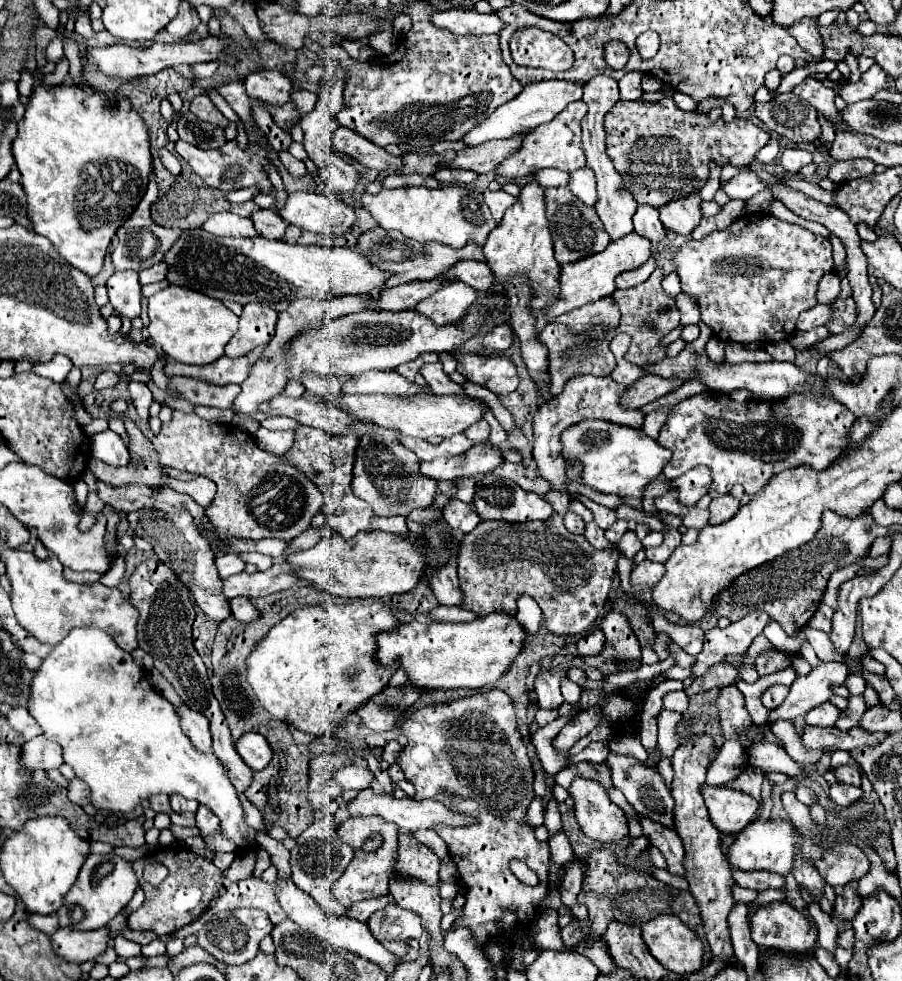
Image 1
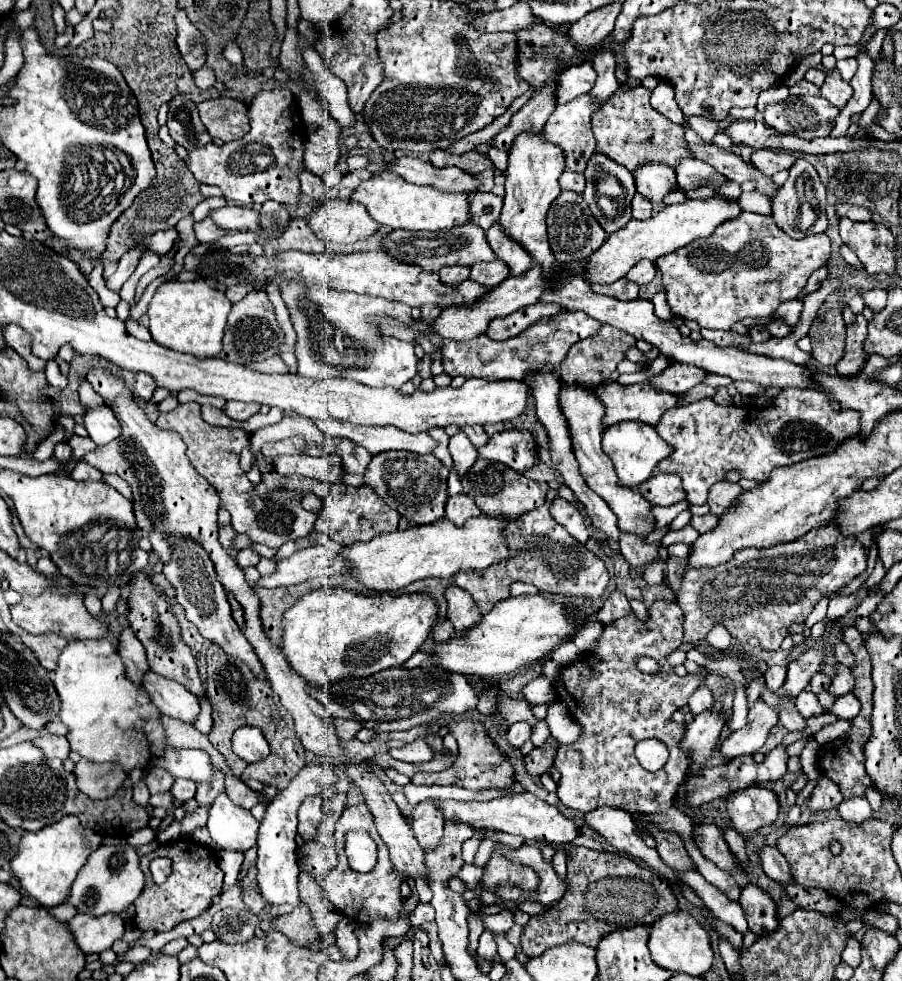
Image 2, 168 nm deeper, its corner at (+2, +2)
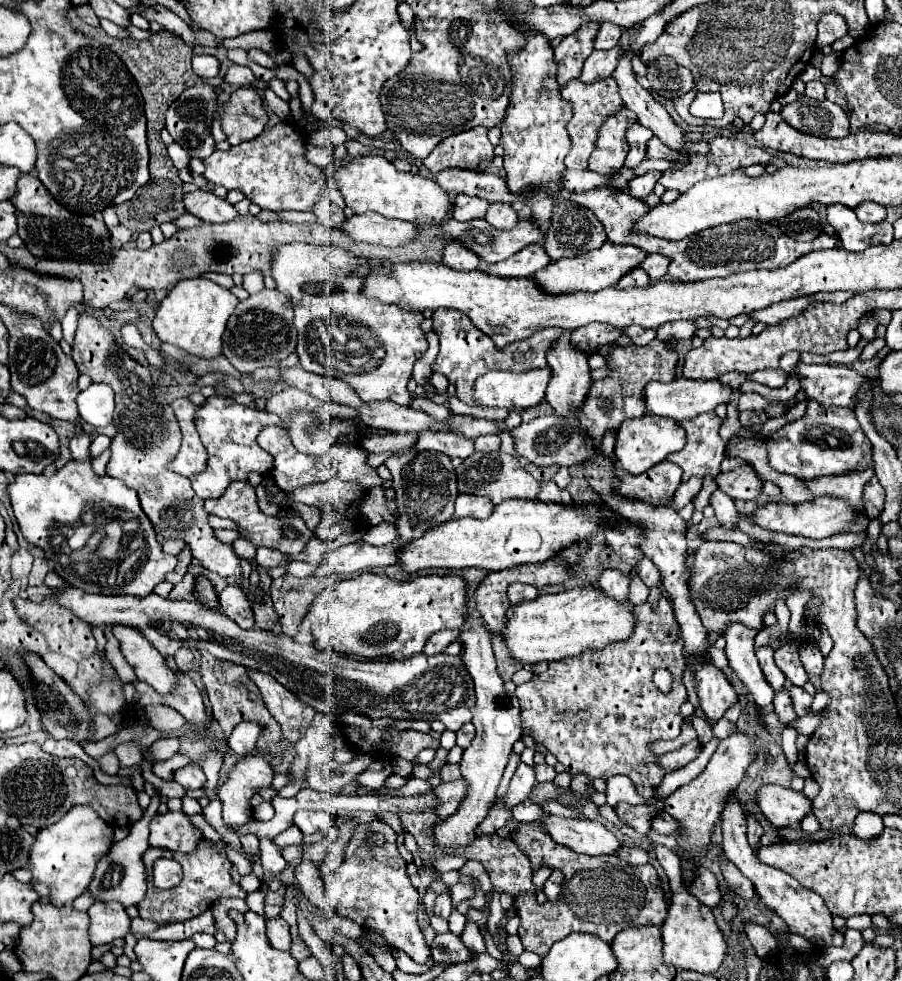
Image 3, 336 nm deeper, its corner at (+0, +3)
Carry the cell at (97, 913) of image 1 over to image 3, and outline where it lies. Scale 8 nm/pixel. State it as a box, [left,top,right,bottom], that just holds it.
[88,790,160,908]

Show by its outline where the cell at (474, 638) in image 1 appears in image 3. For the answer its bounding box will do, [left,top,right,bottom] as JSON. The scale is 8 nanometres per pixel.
[502,586,634,664]

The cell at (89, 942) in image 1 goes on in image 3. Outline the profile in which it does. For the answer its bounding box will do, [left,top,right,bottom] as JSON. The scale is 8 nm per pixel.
[90,902,130,946]

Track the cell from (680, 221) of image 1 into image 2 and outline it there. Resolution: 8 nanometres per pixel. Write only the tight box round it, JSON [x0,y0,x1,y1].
[634,163,676,207]

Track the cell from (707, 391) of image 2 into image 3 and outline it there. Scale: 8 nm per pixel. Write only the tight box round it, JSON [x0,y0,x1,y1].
[720,372,748,388]

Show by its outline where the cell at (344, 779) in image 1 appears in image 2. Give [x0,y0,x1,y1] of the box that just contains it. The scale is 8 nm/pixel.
[258,763,338,907]

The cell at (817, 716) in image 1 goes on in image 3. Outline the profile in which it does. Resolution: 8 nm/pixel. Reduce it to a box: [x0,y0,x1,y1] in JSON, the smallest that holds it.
[790,686,812,716]

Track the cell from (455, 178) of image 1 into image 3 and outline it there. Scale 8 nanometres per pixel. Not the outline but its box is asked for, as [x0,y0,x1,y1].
[422,128,494,174]

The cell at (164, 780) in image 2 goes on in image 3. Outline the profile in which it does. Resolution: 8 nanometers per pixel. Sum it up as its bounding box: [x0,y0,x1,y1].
[152,754,190,780]

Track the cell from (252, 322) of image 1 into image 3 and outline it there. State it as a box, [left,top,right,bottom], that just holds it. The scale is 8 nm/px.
[224,290,296,372]

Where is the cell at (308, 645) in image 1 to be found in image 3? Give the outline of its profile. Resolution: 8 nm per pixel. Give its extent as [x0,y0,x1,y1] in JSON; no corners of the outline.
[308,574,468,658]

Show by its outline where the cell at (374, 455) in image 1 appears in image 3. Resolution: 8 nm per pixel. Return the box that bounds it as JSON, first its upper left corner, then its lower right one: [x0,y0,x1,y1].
[384,450,458,538]

